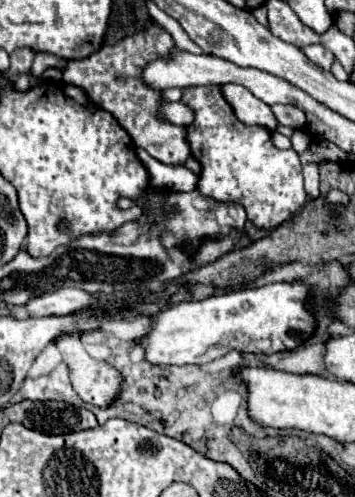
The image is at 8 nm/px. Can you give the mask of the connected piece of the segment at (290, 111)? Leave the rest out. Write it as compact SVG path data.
M272 106L272 112L276 116L276 120L282 126L292 126L292 128L304 128L306 124L306 116L300 108L296 106Z

